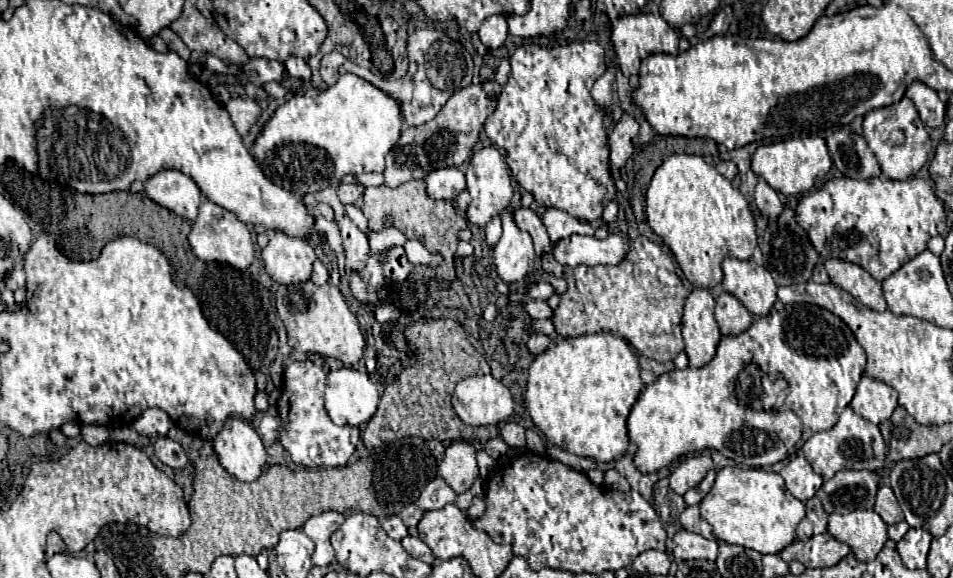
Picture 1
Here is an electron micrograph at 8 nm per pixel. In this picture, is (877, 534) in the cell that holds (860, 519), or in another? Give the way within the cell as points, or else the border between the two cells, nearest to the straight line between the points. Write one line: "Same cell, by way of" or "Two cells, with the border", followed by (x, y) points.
Same cell, by way of (869, 532)

